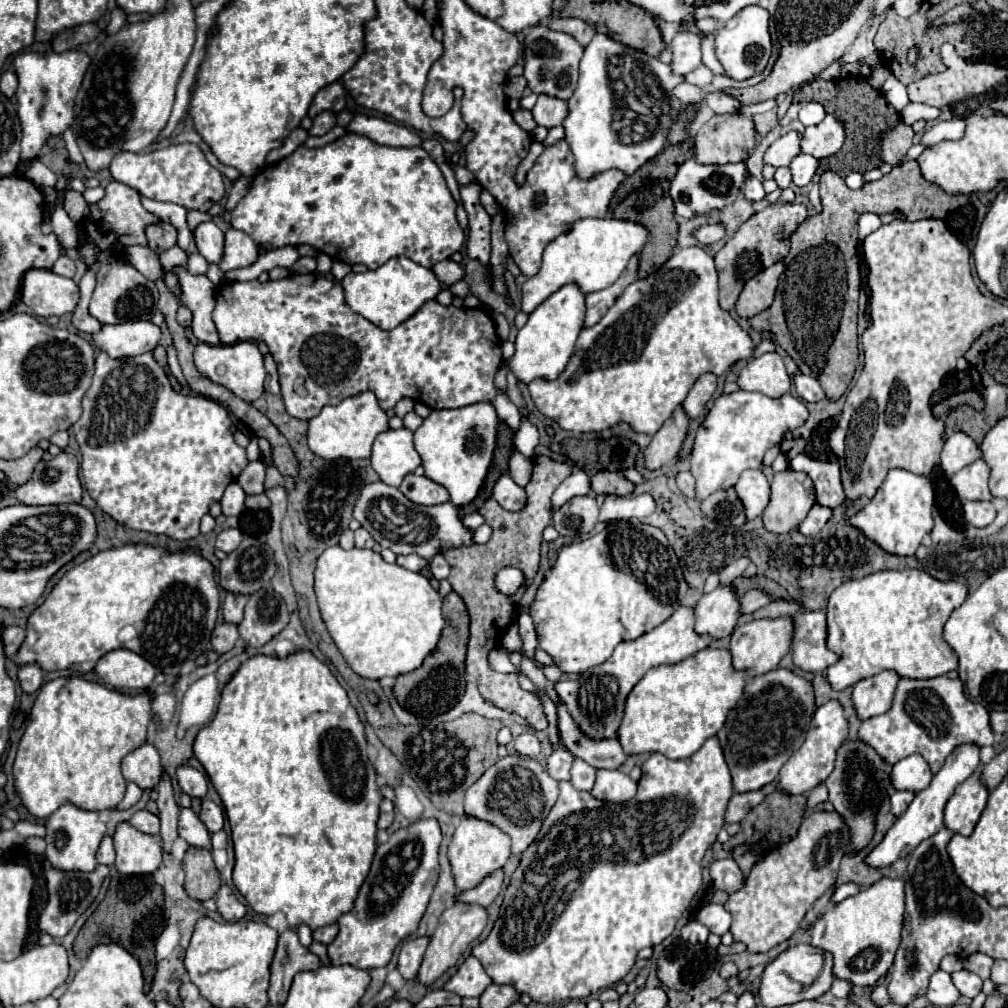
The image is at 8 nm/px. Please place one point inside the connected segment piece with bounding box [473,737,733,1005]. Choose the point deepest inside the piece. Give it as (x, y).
(603, 880)

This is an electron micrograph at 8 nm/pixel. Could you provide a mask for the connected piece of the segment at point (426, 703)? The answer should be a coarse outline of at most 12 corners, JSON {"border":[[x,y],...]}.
{"border":[[451,591],[437,649],[393,687],[417,717],[465,693],[469,613]]}

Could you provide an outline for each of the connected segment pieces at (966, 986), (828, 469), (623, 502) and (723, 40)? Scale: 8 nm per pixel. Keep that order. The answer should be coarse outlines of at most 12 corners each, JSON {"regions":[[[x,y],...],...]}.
{"regions":[[[967,969],[951,973],[963,997],[977,997],[983,979]],[[797,455],[789,467],[813,479],[817,503],[845,501],[839,465]],[[607,495],[599,521],[629,521],[655,511],[651,495]],[[741,9],[719,29],[727,77],[763,73],[773,53],[769,11]]]}

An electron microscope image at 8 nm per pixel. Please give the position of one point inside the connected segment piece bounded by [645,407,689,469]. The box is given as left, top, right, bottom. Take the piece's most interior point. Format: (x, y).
(667, 442)

